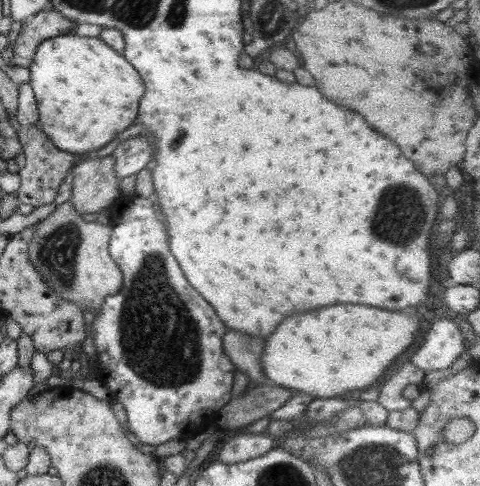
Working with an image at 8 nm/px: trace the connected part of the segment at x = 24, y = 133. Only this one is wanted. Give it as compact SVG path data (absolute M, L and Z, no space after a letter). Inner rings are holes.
M35 125L21 126L17 132L17 138L22 144L24 153L24 168L18 172L20 176L20 189L17 191L19 201L33 205L34 208L54 202L60 184L75 165L75 153L58 149Z

